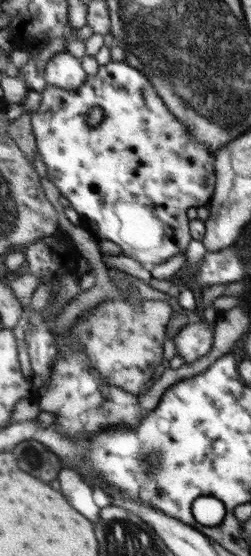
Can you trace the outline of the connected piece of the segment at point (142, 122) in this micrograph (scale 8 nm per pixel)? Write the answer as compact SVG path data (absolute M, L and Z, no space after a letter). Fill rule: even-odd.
M112 60L104 66L100 66L96 76L89 76L78 89L60 89L53 85L47 85L41 93L41 104L38 111L31 115L31 124L36 139L37 153L40 159L46 165L47 178L52 182L60 193L68 199L71 207L76 210L79 215L79 226L86 229L90 234L97 235L108 241L113 241L122 249L122 254L126 257L136 259L145 267L153 267L164 263L170 257L174 257L177 253L186 251L188 243L192 241L190 230L188 229L189 219L186 211L190 207L202 207L209 203L212 199L215 183L215 159L207 147L189 135L187 127L172 115L171 111L164 105L162 98L156 93L154 86L138 71L136 68L128 65L126 62L113 62ZM98 106L104 110L104 119L94 127L88 124L88 114L92 107Z

